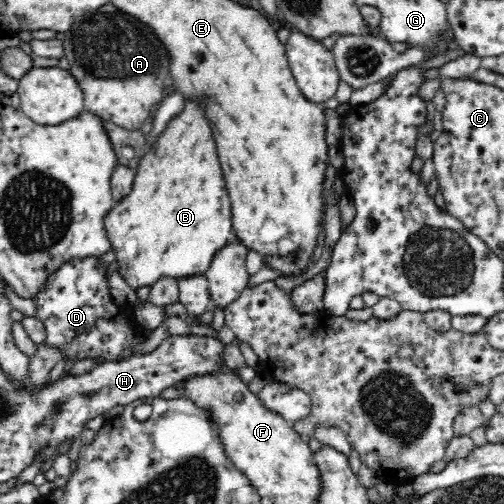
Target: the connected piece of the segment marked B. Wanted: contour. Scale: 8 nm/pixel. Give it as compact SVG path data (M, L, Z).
M186 100L184 110L170 120L168 127L158 136L158 140L150 148L150 152L145 155L137 166L137 173L134 177L130 192L124 195L118 202L107 210L106 216L103 218L103 236L109 242L109 250L116 256L116 264L118 264L117 273L124 279L124 282L133 289L142 288L142 286L152 286L156 284L160 278L176 278L183 279L194 275L204 275L208 270L210 263L219 250L222 250L231 240L233 240L232 226L232 203L226 188L225 179L223 178L223 170L220 168L219 157L217 156L217 148L214 137L211 136L210 125L207 124L206 117L203 116L203 110L199 106L199 102L195 100Z

